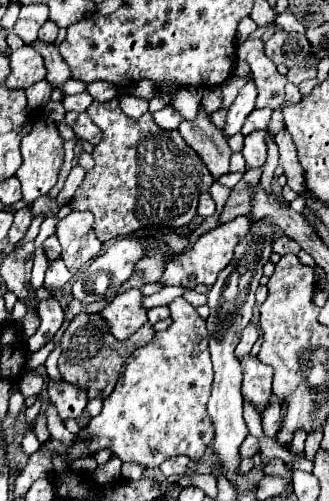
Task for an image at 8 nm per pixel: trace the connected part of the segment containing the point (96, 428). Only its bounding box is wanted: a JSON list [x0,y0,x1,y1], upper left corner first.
[46,297,214,469]

